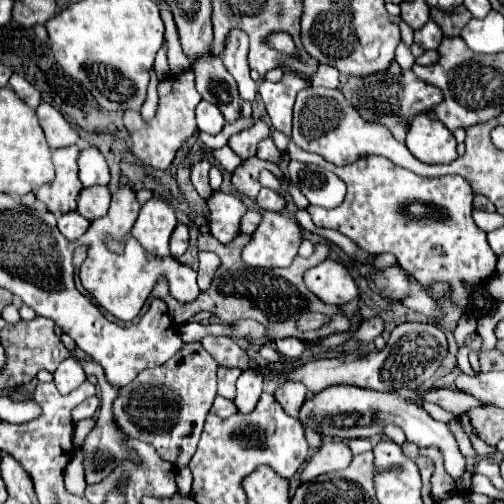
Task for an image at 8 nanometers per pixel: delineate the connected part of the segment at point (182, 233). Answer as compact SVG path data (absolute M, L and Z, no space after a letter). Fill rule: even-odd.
M180 223L170 237L170 255L180 257L186 249L188 249L188 227Z

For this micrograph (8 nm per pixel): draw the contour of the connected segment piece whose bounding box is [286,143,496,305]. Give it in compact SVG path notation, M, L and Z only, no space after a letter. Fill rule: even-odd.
M294 143L288 145L286 153L290 159L302 163L314 163L336 173L348 187L342 205L338 205L336 209L308 207L308 213L316 227L336 229L342 235L350 237L360 249L368 253L396 255L400 267L410 275L414 275L414 279L424 287L430 287L434 281L448 283L452 289L450 297L456 299L460 305L468 305L472 299L462 285L464 281L476 285L494 275L496 255L492 253L486 241L486 233L472 219L474 193L460 175L426 179L378 155L368 155L352 165L336 167L316 153L302 151ZM412 201L430 205L438 211L446 211L448 219L442 221L438 217L432 219L408 217L404 207Z

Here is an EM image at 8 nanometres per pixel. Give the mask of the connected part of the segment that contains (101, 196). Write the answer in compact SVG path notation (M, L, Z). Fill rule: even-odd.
M106 185L84 187L78 197L78 213L88 221L94 221L106 215L110 207L110 189Z

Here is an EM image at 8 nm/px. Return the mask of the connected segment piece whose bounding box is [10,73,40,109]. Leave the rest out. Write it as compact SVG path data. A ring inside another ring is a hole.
M12 75L10 77L10 87L14 89L14 93L28 105L28 107L32 107L32 109L36 109L38 107L38 103L40 103L40 93L24 79L24 77L20 77L20 75Z

